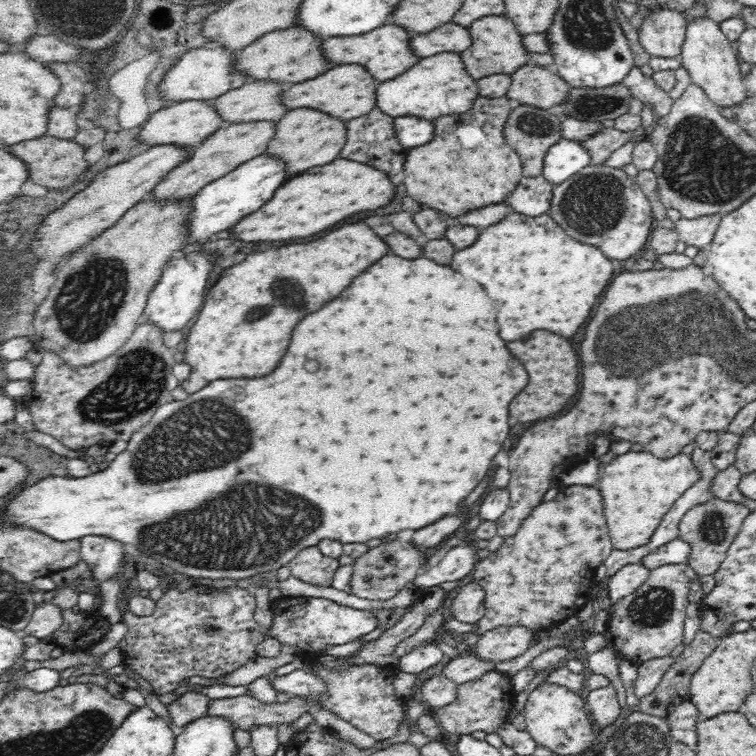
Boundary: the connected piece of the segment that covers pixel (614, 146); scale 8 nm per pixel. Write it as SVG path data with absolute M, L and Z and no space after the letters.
M645 104L641 114L642 126L635 131L621 132L616 128L604 128L601 133L598 133L594 138L587 141L582 141L584 148L588 149L591 156L592 165L604 165L611 154L622 148L626 143L647 140L649 130L656 121L656 115L648 104Z

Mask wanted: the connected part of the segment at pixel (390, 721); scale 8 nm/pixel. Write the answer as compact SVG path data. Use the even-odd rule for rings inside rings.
M354 665L348 670L326 671L320 669L315 672L326 684L328 691L319 701L314 702L326 706L334 714L338 714L342 720L350 722L354 728L362 730L375 738L375 740L386 740L396 734L400 722L406 721L405 700L394 695L394 676L397 672L394 667L378 667L376 665Z

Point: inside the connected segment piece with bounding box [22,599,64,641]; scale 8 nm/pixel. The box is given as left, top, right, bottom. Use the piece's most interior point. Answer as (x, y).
(47, 618)

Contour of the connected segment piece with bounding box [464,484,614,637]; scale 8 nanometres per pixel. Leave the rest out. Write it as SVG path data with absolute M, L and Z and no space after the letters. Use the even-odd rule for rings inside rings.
M597 485L561 487L555 498L542 501L529 513L514 536L505 538L499 548L487 558L478 559L470 577L486 594L485 613L476 627L464 636L473 634L480 637L499 626L522 626L539 633L542 630L549 631L571 616L577 616L594 594L594 572L614 549L603 510L603 496Z

